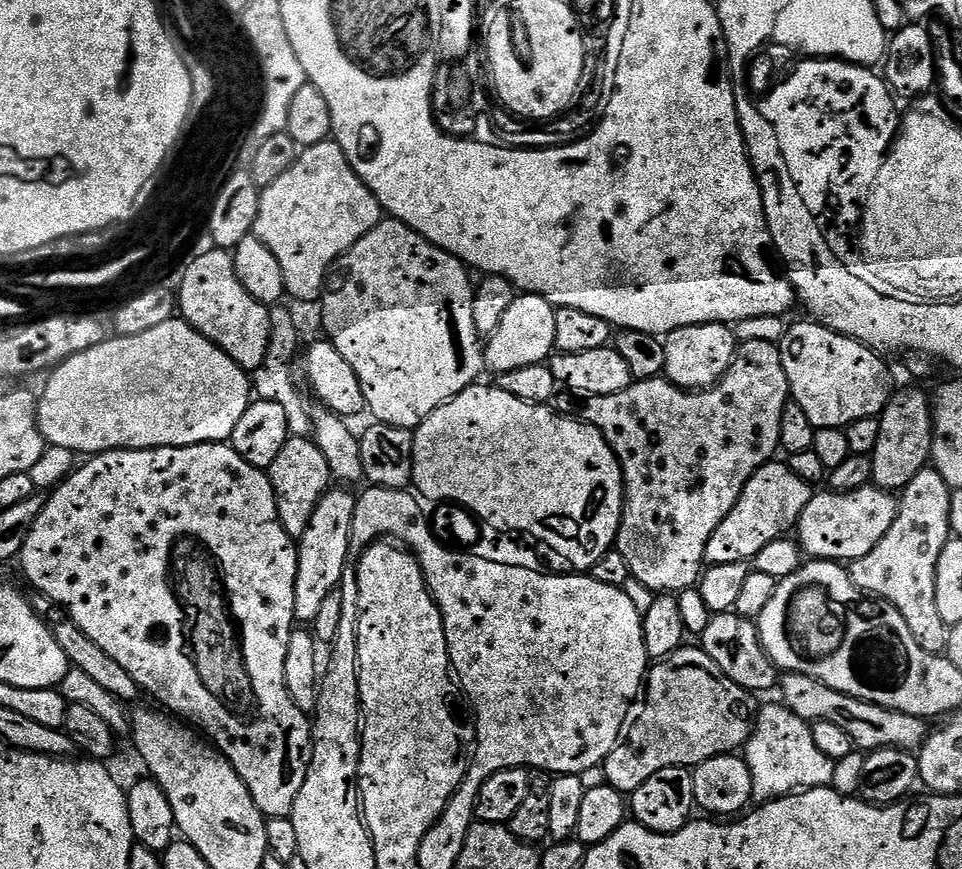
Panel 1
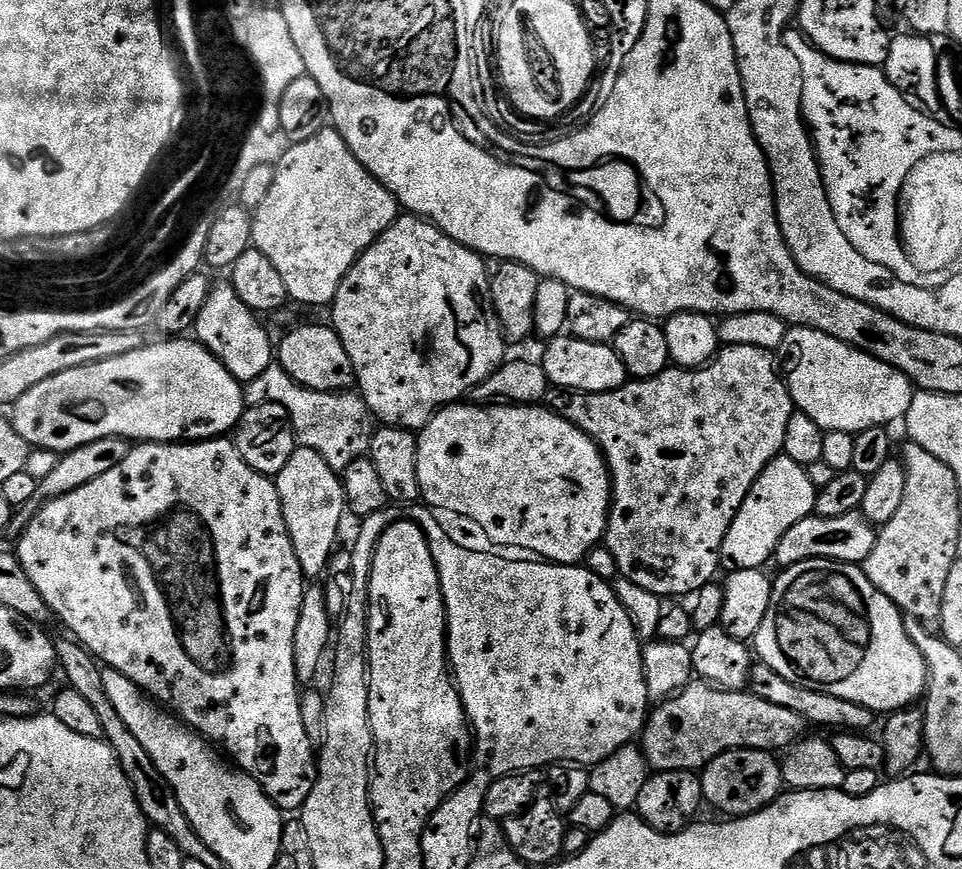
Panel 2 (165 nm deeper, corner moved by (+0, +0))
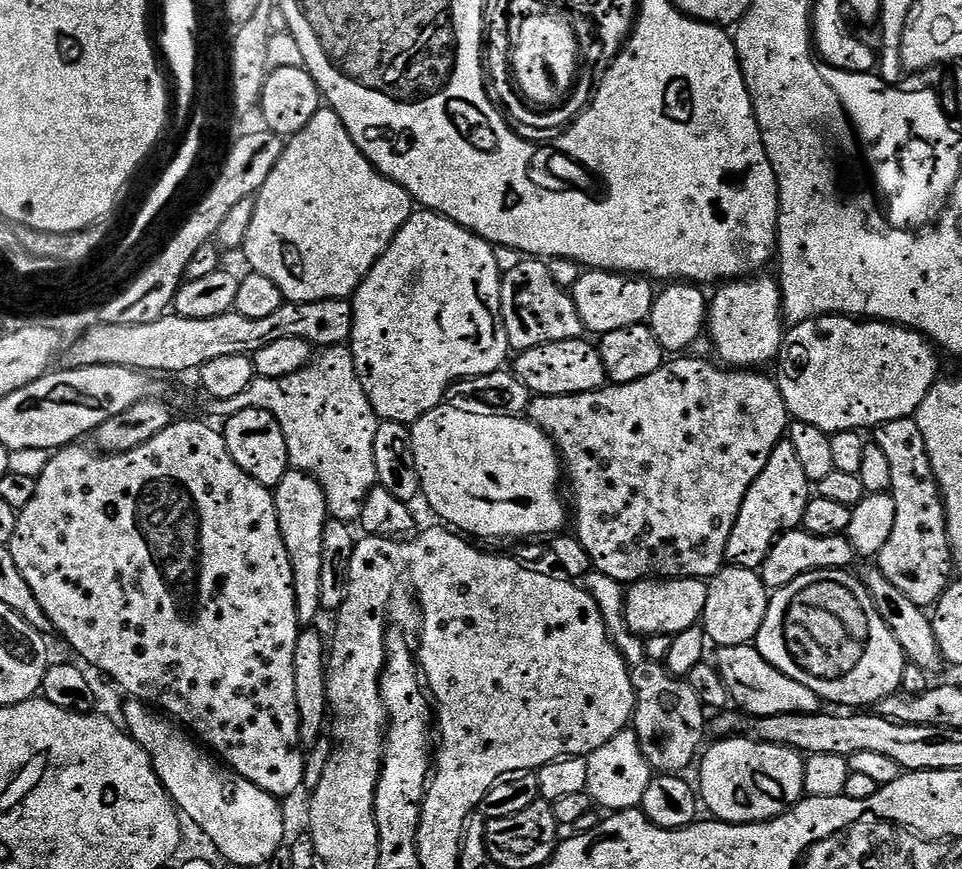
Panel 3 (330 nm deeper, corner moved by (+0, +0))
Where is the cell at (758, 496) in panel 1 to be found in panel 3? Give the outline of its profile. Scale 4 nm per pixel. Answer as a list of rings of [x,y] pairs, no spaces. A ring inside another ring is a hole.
[[[782,442],[770,454],[770,462],[766,462],[762,474],[758,474],[742,502],[742,510],[726,546],[727,563],[737,568],[759,569],[777,536],[785,530],[795,529],[803,521],[809,499],[810,482],[806,470],[802,470],[794,446]]]

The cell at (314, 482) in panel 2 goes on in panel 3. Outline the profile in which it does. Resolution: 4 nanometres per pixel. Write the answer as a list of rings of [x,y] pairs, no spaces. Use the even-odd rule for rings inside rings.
[[[289,470],[278,482],[274,489],[276,497],[276,513],[278,526],[282,530],[282,538],[286,550],[290,554],[290,562],[294,570],[294,590],[296,591],[296,613],[301,625],[308,626],[313,623],[316,615],[321,615],[320,595],[322,594],[322,550],[324,549],[324,528],[328,525],[330,513],[328,510],[328,496],[320,481],[315,476],[299,470]]]

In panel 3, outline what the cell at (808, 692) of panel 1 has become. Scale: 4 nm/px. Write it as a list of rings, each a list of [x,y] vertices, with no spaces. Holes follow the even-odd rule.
[[[752,644],[721,648],[715,653],[716,669],[722,674],[722,682],[726,682],[726,690],[732,695],[732,704],[741,713],[752,718],[761,716],[777,716],[778,714],[794,714],[795,712],[819,712],[822,701],[810,686],[802,686],[802,682],[794,682],[782,670],[775,668]]]

